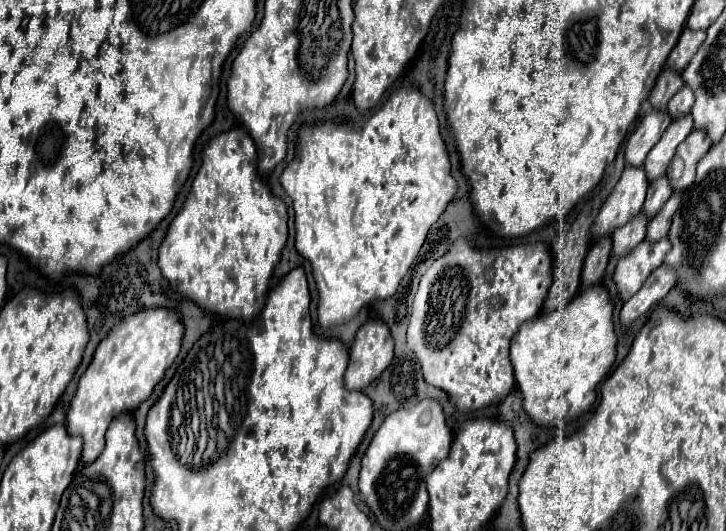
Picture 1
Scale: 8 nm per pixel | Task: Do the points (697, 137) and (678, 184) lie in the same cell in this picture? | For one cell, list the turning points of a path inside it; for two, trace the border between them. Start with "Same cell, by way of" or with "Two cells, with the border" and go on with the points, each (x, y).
Same cell, by way of (683, 182)

